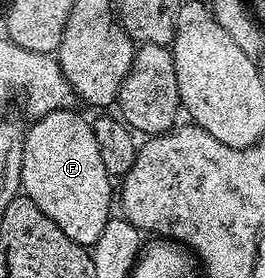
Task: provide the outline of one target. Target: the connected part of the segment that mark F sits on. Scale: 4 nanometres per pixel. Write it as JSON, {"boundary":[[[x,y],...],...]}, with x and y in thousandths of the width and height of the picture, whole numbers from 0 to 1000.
{"boundary":[[[234,396],[174,417],[143,417],[106,450],[87,540],[87,626],[79,673],[91,701],[132,727],[253,856],[287,878],[343,885],[389,842],[389,813],[419,784],[411,745],[434,734],[434,662],[389,597],[389,568],[374,568],[374,522],[358,514],[347,442],[291,406],[291,396]]]}

